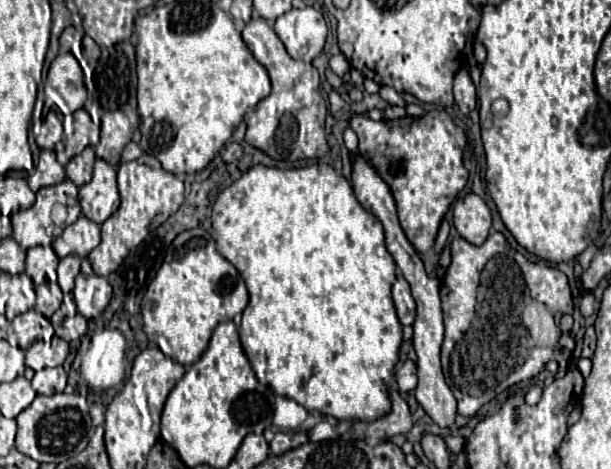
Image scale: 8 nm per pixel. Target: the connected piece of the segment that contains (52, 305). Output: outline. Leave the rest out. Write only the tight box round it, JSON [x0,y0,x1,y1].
[35,285,63,319]

